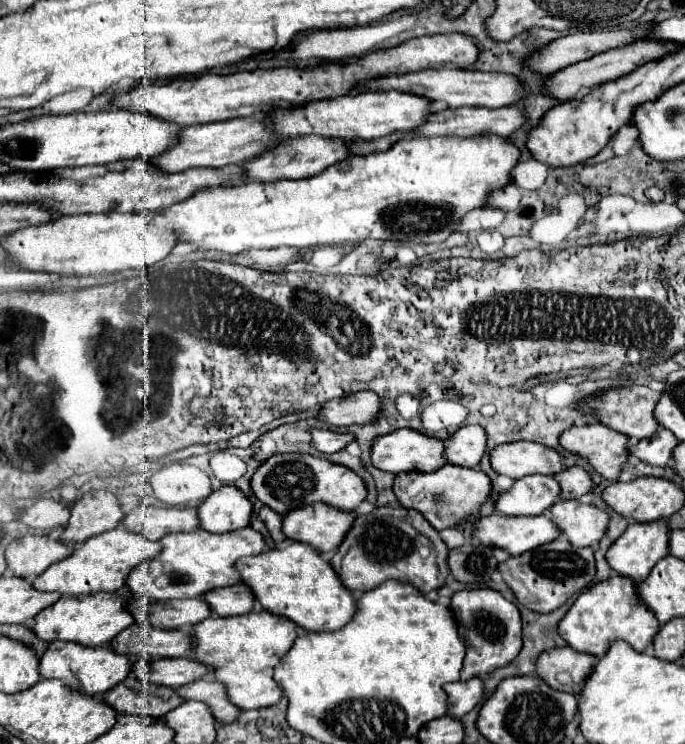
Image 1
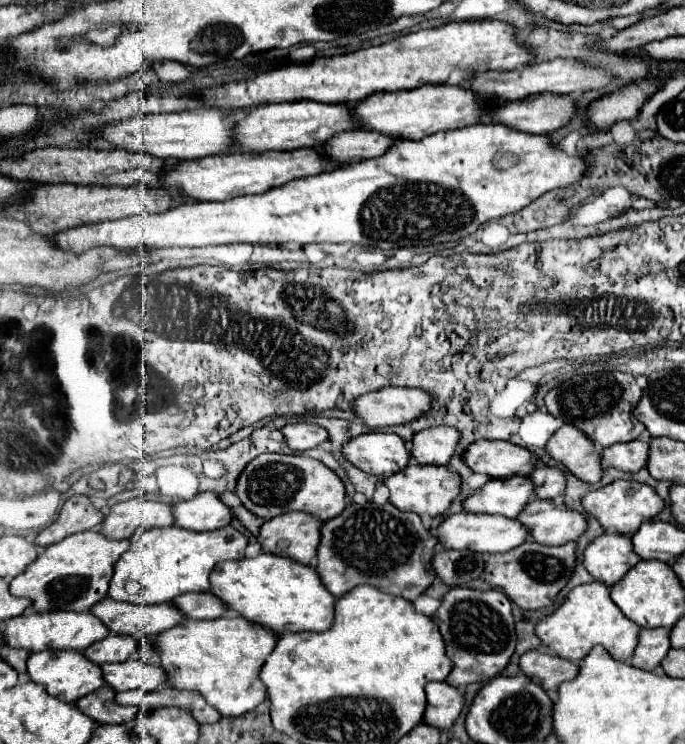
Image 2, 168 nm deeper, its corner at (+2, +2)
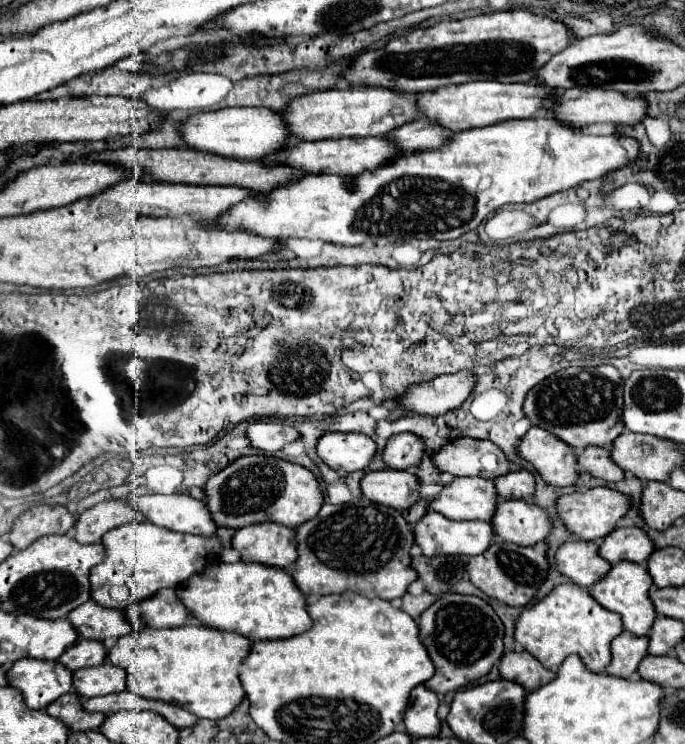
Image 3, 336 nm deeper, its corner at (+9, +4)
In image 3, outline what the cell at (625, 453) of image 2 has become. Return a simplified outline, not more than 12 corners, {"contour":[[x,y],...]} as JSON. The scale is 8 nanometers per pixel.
{"contour":[[586,447],[578,465],[604,481],[622,481],[624,471],[608,447]]}

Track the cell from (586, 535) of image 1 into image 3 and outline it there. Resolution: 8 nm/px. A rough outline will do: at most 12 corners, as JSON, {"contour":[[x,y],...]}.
{"contour":[[500,501],[492,517],[498,537],[540,543],[550,513],[534,501]]}

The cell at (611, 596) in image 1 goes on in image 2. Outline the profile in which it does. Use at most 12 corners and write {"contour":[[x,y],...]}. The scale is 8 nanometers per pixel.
{"contour":[[593,581],[535,625],[541,645],[579,663],[601,645],[615,661],[637,647],[633,625]]}

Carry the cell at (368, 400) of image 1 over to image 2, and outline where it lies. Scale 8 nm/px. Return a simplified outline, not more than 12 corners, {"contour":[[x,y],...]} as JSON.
{"contour":[[385,387],[355,401],[369,427],[411,423],[431,393]]}

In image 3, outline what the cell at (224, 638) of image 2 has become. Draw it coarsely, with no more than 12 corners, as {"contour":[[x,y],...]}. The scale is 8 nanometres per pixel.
{"contour":[[140,629],[108,651],[128,689],[222,719],[250,639]]}

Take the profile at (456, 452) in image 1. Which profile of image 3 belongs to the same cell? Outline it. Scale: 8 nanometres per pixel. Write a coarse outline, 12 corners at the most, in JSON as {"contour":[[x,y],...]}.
{"contour":[[398,433],[388,439],[384,461],[414,469],[426,451],[422,437]]}

